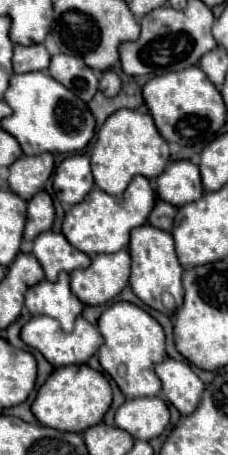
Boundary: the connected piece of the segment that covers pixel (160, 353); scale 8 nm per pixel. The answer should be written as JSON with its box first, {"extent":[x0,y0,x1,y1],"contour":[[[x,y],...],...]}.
{"extent":[98,301,166,397],"contour":[[[118,301],[110,305],[98,319],[98,331],[104,337],[104,345],[98,351],[102,369],[116,381],[124,397],[154,397],[160,393],[162,383],[154,373],[154,363],[166,359],[164,331],[156,319],[152,319],[144,309],[134,303]]]}

